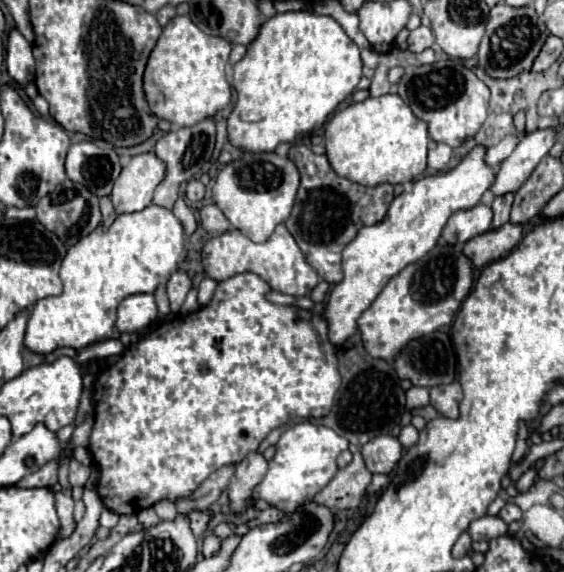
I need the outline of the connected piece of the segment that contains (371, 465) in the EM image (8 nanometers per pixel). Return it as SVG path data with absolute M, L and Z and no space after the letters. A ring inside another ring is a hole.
M380 434L362 446L362 456L370 472L390 474L402 456L402 444L392 434Z

